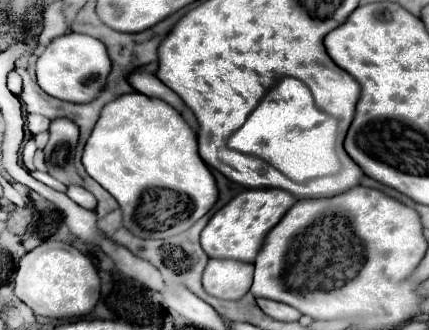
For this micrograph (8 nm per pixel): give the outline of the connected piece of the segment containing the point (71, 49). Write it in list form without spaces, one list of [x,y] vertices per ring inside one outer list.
[[[67,33],[53,39],[37,59],[39,87],[53,97],[71,101],[71,103],[93,101],[103,89],[109,71],[111,71],[111,61],[105,45],[99,39],[91,35],[81,35],[81,33]]]

